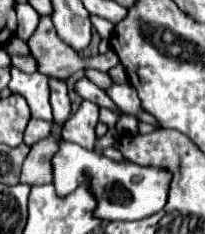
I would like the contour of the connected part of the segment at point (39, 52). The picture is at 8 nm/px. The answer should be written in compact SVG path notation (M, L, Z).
M41 16L39 18L39 26L33 32L33 36L27 40L31 56L37 60L39 72L65 80L69 78L73 72L77 72L79 68L103 68L105 72L109 68L113 68L115 64L119 64L117 54L113 50L109 50L103 56L91 56L91 58L81 58L77 52L73 52L73 48L69 44L65 44L57 32L55 26L51 22L51 16Z

